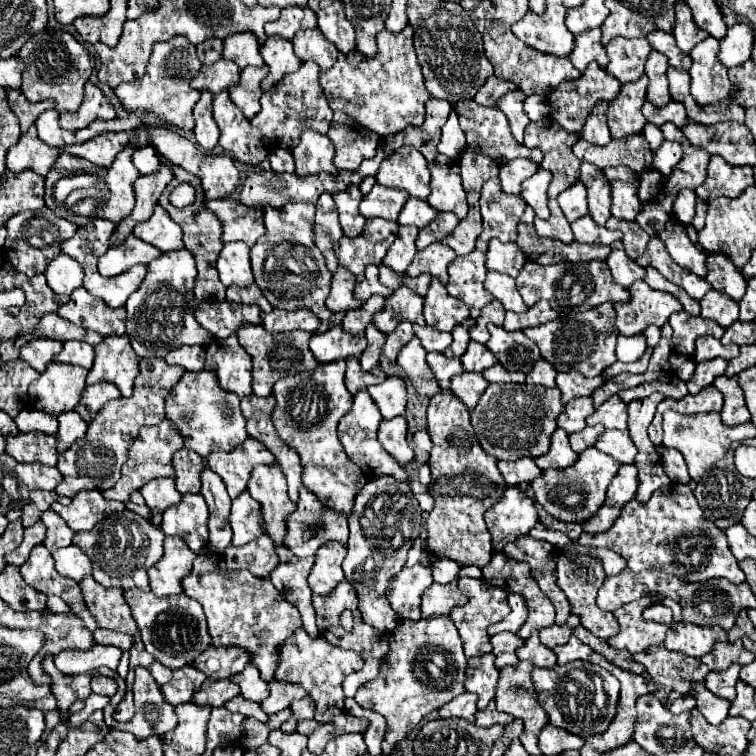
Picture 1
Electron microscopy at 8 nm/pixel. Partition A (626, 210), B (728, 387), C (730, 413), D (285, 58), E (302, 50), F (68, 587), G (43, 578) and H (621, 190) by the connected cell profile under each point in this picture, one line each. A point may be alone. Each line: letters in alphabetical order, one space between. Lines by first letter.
A H
B C
D
E
F G

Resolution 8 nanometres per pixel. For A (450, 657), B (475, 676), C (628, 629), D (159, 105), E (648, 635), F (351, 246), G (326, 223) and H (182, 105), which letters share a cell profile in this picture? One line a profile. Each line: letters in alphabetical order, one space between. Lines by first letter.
A
B
C E
D H
F
G

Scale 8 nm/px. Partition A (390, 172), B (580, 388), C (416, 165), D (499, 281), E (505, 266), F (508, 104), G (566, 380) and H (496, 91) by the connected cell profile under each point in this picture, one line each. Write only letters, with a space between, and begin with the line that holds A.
A C
B G
D
E
F
H

